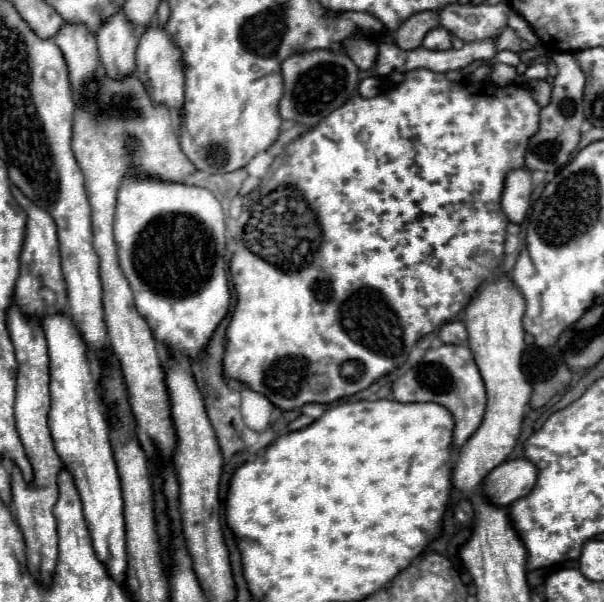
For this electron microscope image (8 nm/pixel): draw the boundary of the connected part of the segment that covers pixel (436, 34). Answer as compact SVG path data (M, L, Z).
M433 28L427 36L425 36L425 42L423 42L425 48L429 50L449 50L451 48L451 36L445 28Z

